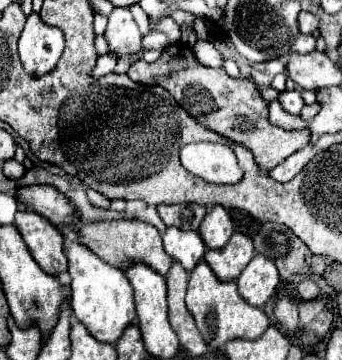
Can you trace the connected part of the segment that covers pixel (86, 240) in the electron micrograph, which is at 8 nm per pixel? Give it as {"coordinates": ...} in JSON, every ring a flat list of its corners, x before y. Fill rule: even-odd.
{"coordinates":[[114,219,114,221,86,223,80,229,80,241,86,247,90,247,100,259,104,259,106,263,110,263,114,267,128,263,128,261,142,261,148,267,152,267,156,273,166,275,172,265,172,257,164,251,158,229,154,225,138,221,138,219]]}

